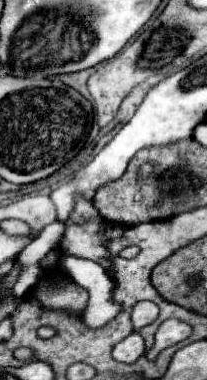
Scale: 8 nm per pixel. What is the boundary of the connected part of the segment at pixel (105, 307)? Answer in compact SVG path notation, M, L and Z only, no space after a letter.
M61 256L59 268L89 292L89 304L81 316L85 326L101 328L103 324L109 324L113 318L117 318L121 304L113 300L113 280L97 262Z

